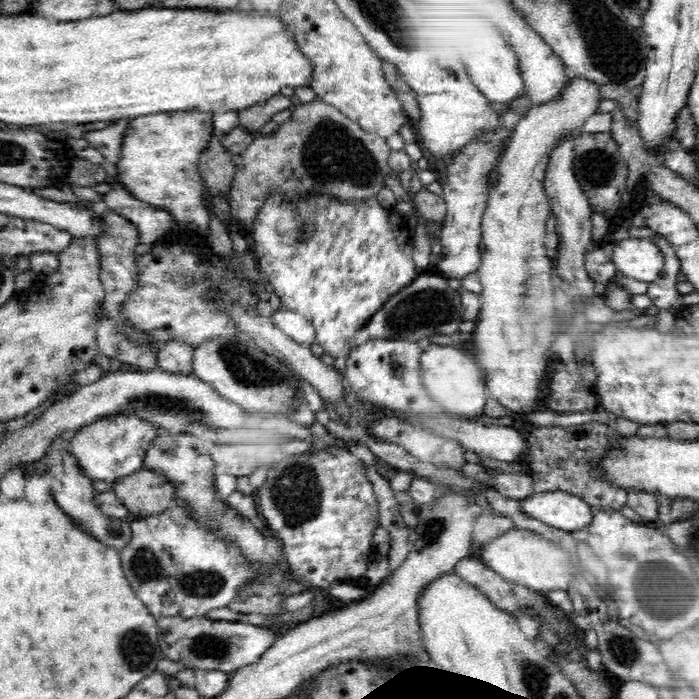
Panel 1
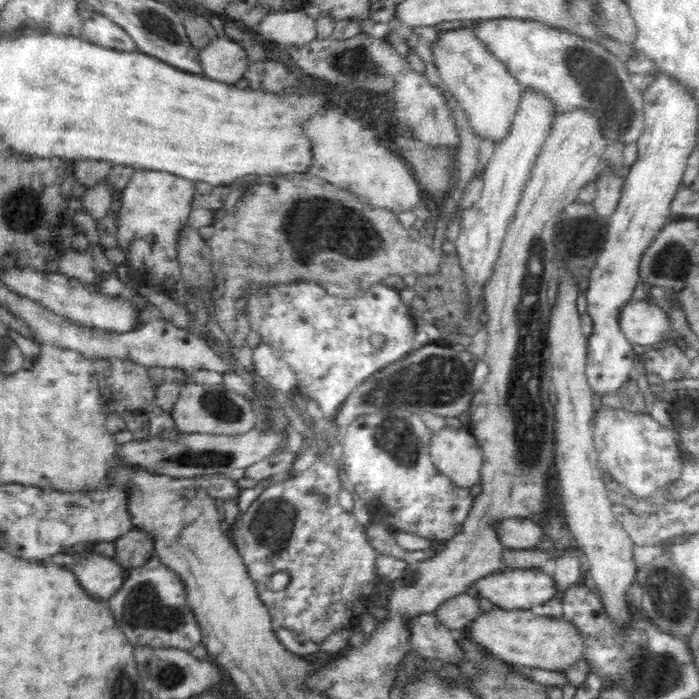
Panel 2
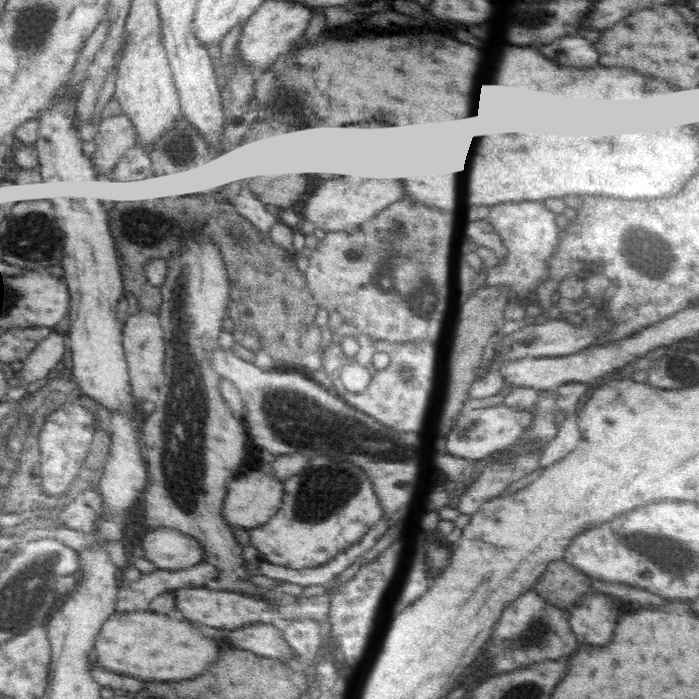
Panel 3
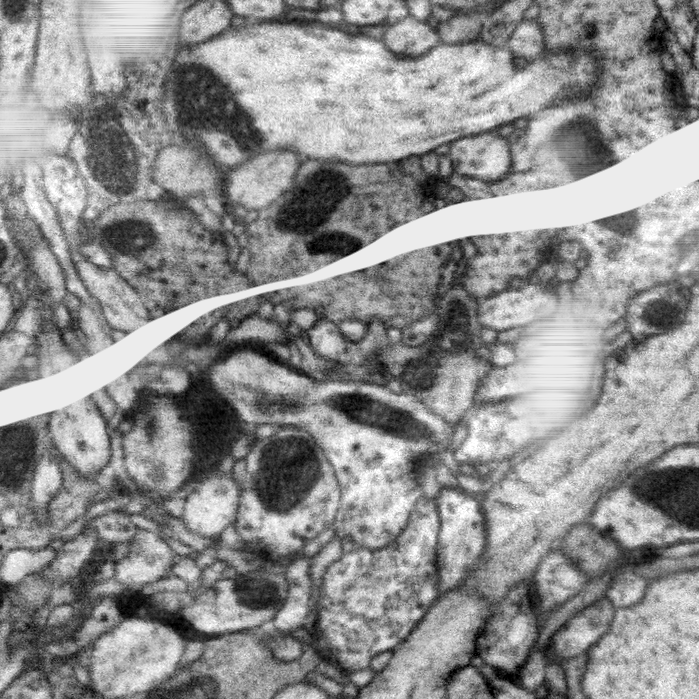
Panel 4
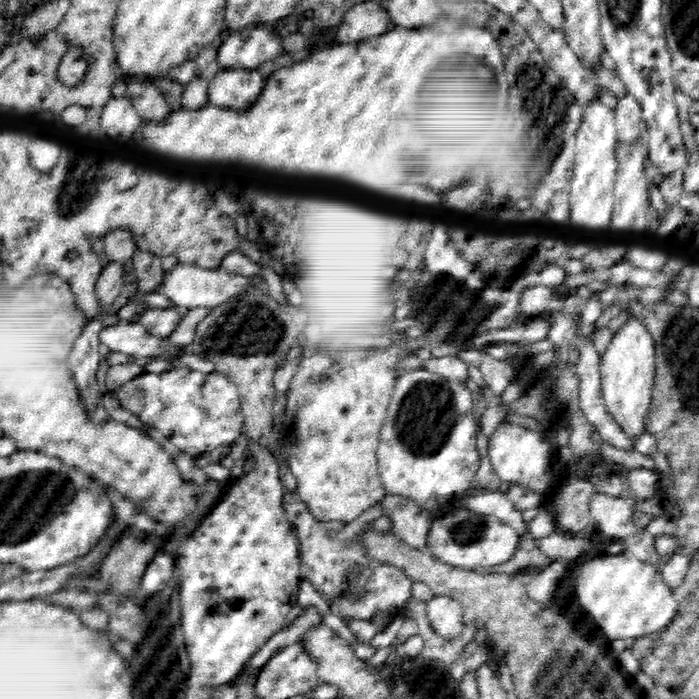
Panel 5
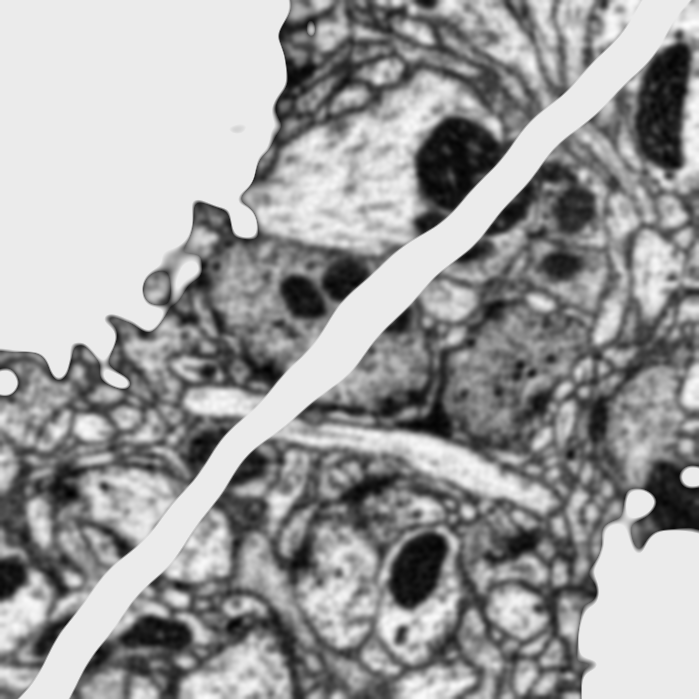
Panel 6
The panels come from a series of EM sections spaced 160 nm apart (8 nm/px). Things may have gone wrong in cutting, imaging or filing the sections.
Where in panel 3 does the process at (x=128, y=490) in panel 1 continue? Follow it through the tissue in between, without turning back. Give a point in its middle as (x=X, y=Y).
(x=561, y=586)

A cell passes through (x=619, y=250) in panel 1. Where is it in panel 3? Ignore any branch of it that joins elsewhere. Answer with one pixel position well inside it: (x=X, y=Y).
(x=38, y=300)

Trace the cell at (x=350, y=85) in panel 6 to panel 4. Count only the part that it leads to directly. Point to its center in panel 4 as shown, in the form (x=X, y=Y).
(x=259, y=2)

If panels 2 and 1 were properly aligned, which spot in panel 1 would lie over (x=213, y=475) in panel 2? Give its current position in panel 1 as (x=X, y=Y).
(x=215, y=433)

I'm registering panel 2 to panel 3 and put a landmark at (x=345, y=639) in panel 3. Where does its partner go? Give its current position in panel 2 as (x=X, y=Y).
(x=358, y=603)

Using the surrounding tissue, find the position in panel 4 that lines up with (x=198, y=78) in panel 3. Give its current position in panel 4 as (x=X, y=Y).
(x=121, y=95)

